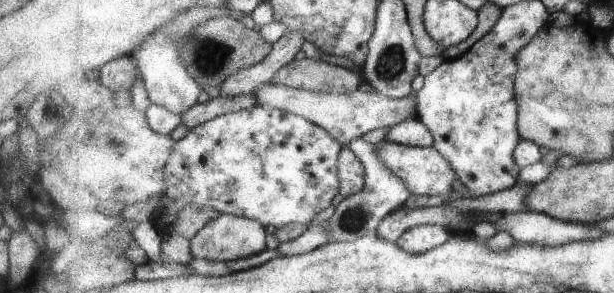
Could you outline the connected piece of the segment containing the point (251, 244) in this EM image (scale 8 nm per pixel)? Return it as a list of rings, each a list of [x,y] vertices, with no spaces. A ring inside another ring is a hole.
[[[222,214],[209,221],[192,239],[191,250],[194,258],[230,261],[249,258],[266,249],[266,229],[264,224],[252,218],[232,214]]]

